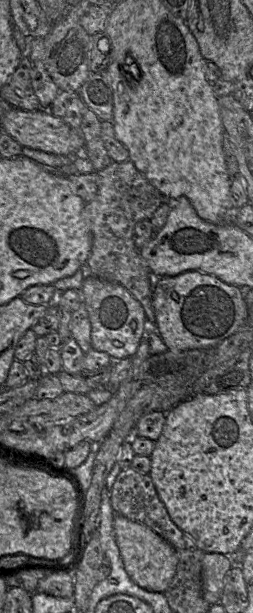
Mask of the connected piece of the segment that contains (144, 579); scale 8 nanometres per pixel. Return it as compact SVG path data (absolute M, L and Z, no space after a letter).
M115 513L113 528L124 568L141 588L157 593L164 593L176 574L178 555L173 546L144 524L132 521Z

